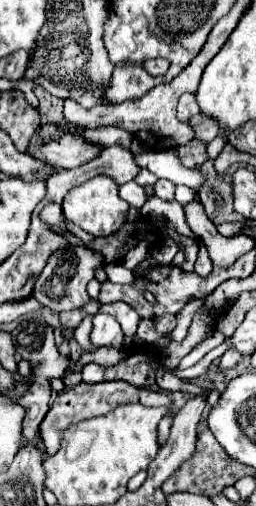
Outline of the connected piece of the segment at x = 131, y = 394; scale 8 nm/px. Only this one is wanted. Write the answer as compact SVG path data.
M106 381L106 383L80 383L74 389L64 389L64 393L60 393L54 401L54 405L50 407L50 411L46 413L42 427L40 427L40 437L44 441L46 447L46 455L56 455L62 435L64 431L84 419L92 419L92 417L100 417L100 415L108 415L110 411L114 411L120 405L128 405L128 403L140 403L146 407L166 407L168 411L172 409L172 399L168 395L158 395L156 391L146 391L146 389L138 389L126 381Z

